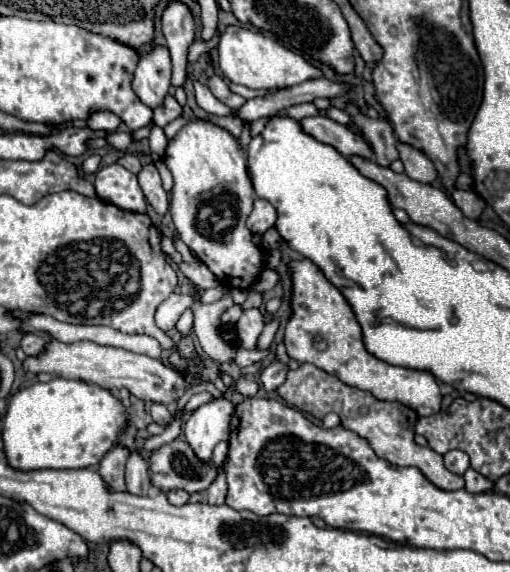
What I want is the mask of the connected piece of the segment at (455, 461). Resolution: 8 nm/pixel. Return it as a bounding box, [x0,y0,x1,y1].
[444,450,470,476]

